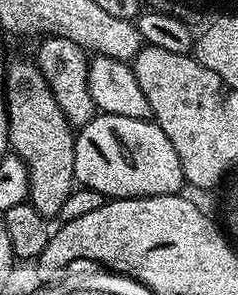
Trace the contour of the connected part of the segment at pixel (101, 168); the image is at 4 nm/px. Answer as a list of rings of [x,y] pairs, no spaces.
[[[99,112],[77,130],[74,139],[74,179],[107,198],[168,197],[183,192],[180,155],[153,119],[128,119]]]

